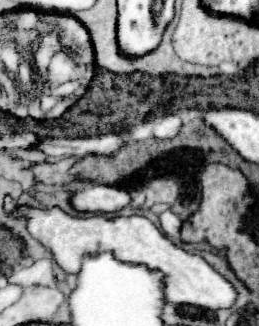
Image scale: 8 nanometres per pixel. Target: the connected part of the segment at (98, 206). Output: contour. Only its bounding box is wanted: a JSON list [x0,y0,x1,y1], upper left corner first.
[70,185,130,213]

